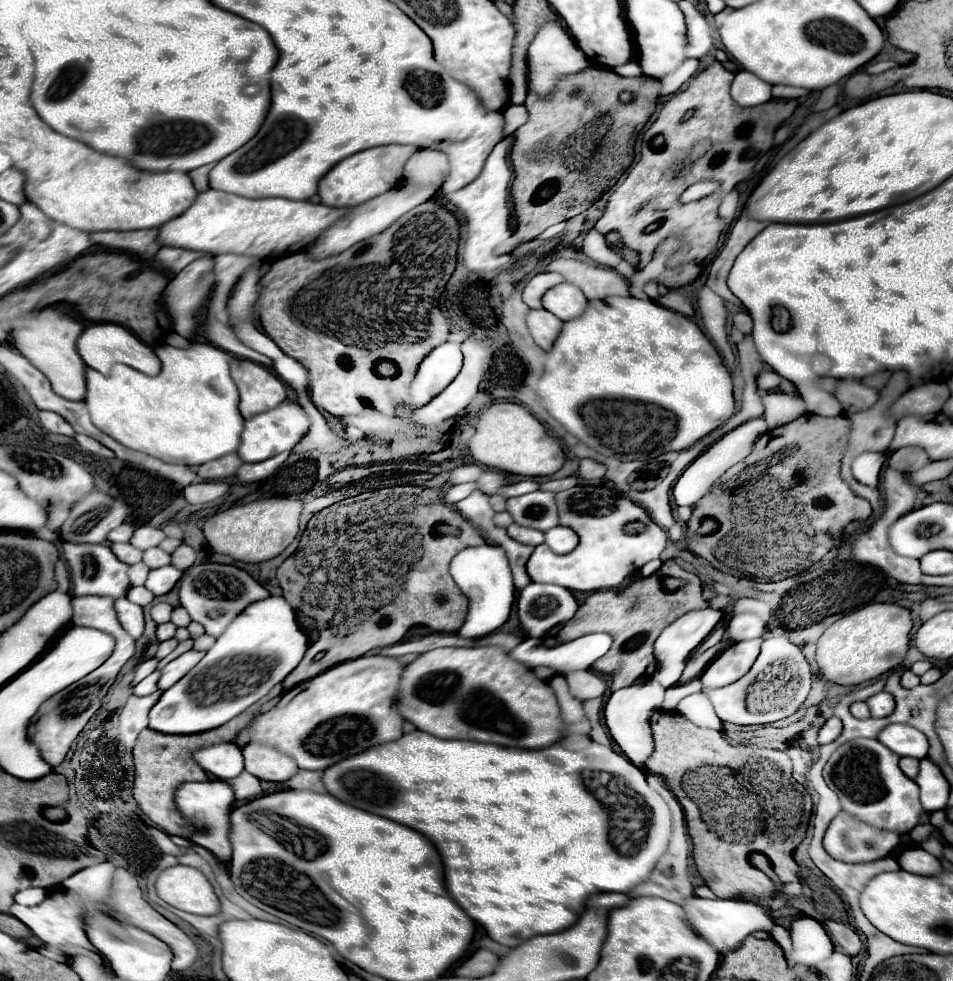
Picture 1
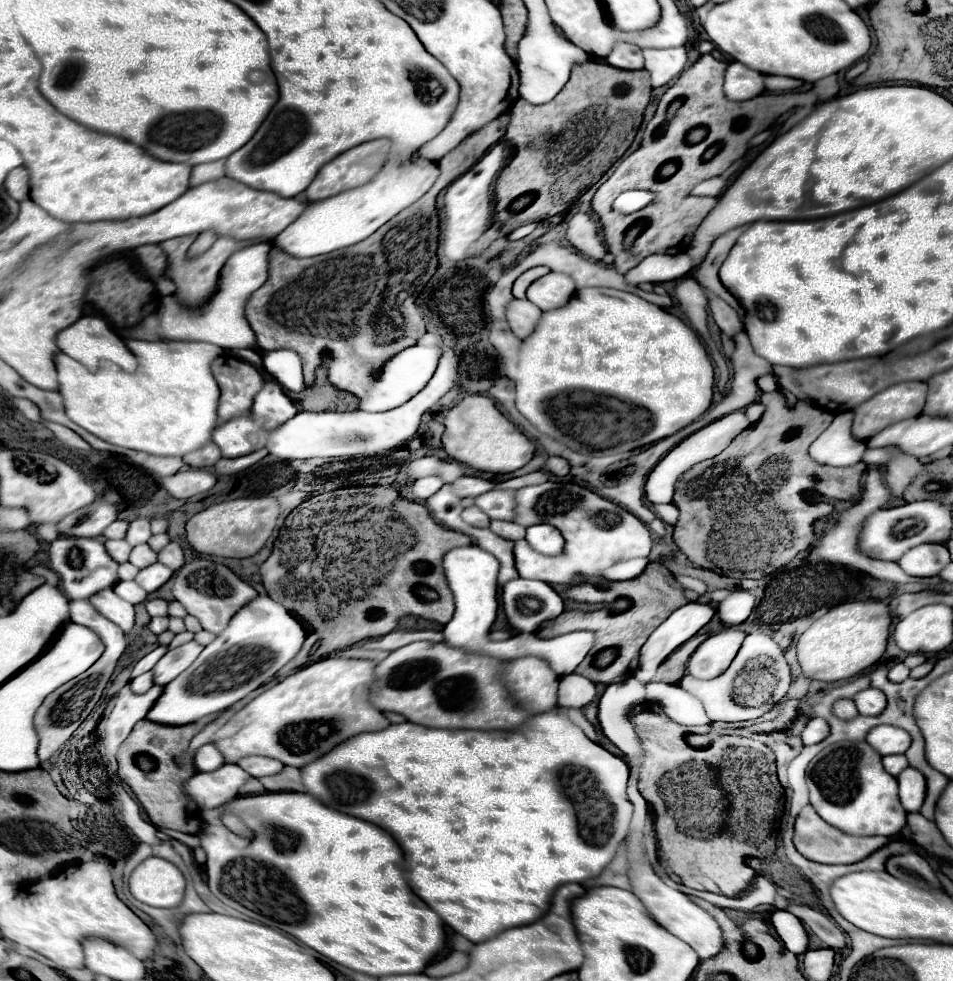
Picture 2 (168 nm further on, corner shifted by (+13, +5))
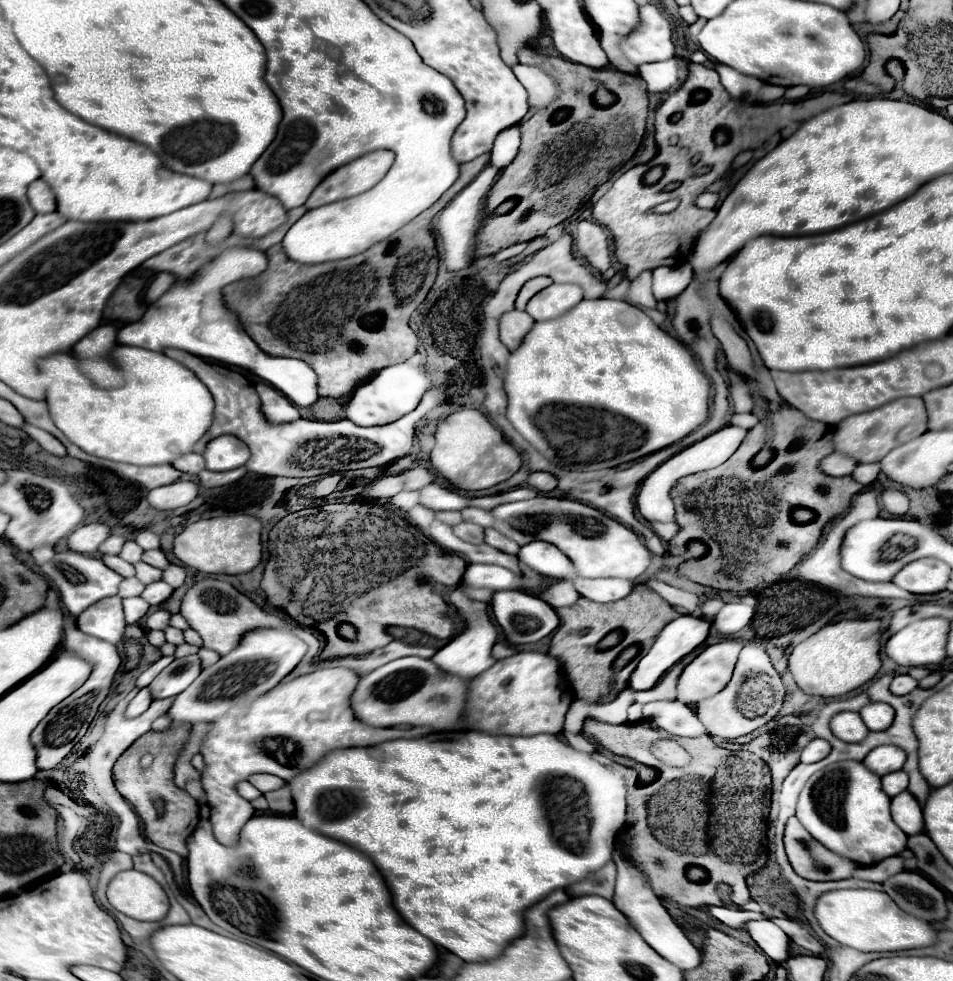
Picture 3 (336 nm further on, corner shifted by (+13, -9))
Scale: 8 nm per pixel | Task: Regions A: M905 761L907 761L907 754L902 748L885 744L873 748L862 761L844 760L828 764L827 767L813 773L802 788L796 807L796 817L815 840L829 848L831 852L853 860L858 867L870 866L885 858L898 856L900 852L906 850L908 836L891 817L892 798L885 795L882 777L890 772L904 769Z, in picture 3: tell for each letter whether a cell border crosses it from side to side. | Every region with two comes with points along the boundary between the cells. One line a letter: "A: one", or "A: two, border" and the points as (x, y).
A: two, border (862, 760), (867, 767), (881, 777)

